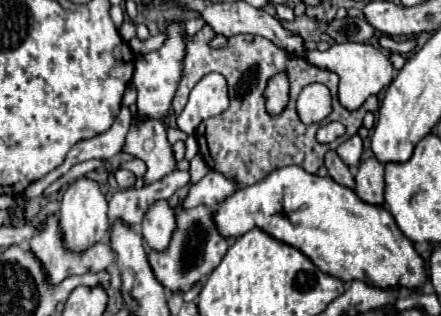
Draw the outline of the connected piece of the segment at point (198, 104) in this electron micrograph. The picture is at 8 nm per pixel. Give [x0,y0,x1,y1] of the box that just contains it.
[178,73,230,135]

